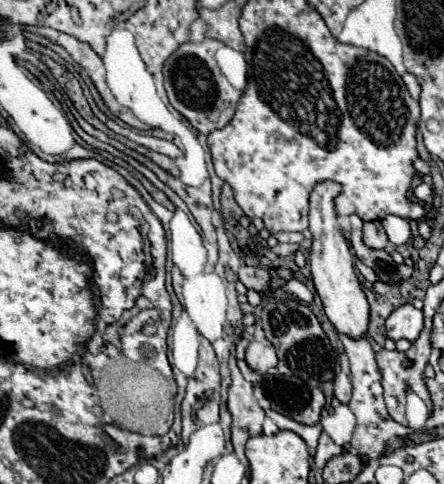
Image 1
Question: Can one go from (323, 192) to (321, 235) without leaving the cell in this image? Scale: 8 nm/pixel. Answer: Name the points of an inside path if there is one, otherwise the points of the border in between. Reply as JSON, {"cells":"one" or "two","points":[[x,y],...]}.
{"cells":"one","points":[[325,199],[325,233]]}

